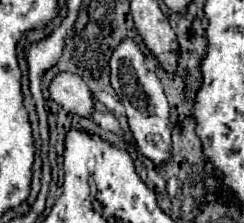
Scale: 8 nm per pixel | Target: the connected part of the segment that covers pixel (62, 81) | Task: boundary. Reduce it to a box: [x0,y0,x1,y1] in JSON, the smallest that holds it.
[48,72,94,116]

